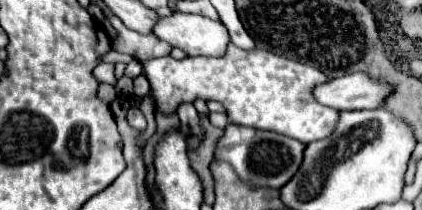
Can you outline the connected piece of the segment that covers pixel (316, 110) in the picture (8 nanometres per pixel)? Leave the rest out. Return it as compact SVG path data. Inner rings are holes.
M229 44L225 50L225 56L219 58L211 58L211 56L187 56L183 60L175 60L171 56L163 56L163 58L153 58L147 60L143 64L147 80L151 84L151 96L155 100L155 104L163 110L163 112L176 112L178 105L183 102L194 103L197 98L204 101L219 100L223 102L225 110L227 110L227 118L231 124L237 126L253 126L259 130L271 130L277 134L285 134L289 138L297 138L303 144L309 144L313 140L321 140L327 134L333 132L333 126L337 122L337 110L321 106L313 94L311 88L315 84L321 84L327 80L327 76L323 72L319 72L313 66L277 56L273 52L267 50L241 50L235 44Z

